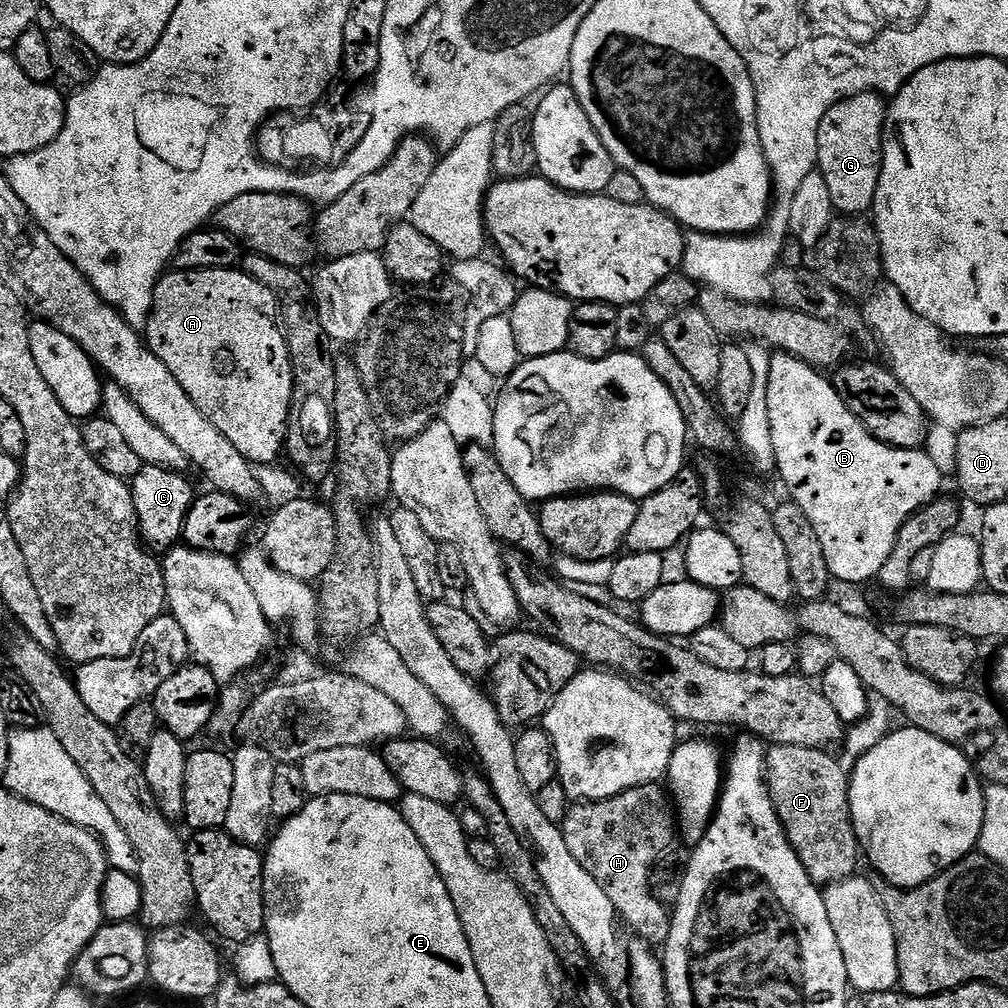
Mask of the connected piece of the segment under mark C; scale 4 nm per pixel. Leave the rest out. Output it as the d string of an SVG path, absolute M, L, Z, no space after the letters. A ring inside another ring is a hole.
M146 464L130 481L134 510L136 511L136 527L140 530L140 538L149 549L167 550L177 543L184 534L184 519L194 499L192 484L187 475L171 472L169 468Z

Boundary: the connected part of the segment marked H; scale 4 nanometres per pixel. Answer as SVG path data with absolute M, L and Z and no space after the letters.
M659 783L639 784L637 788L626 788L615 794L605 795L608 796L605 800L592 800L589 804L573 803L562 825L570 854L574 854L574 858L578 858L579 864L582 865L582 870L590 870L598 886L606 890L610 902L614 902L617 917L627 927L629 924L640 935L637 937L649 946L662 946L668 941L672 925L669 909L654 899L650 886L652 867L669 848L673 847L678 836L678 817L674 811L673 801L669 793L660 787Z

